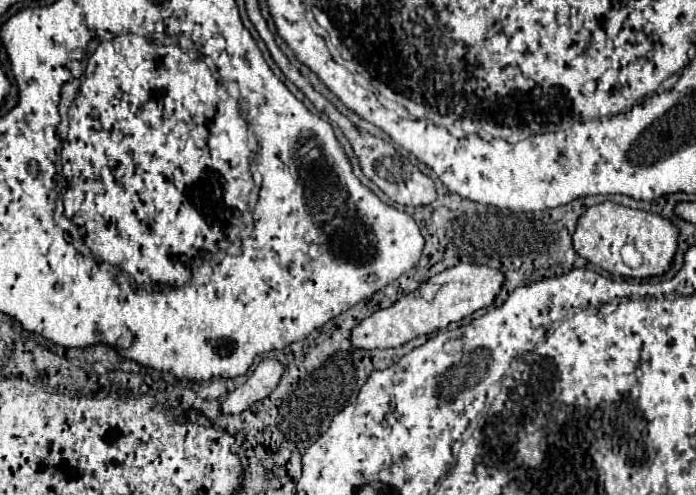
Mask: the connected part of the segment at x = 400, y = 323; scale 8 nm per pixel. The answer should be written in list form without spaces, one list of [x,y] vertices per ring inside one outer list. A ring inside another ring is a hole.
[[[457,264],[447,268],[445,272],[431,276],[427,284],[419,286],[415,292],[403,296],[393,306],[373,312],[369,318],[361,320],[351,330],[351,344],[359,350],[373,350],[373,348],[399,348],[401,344],[447,328],[451,322],[459,322],[471,316],[479,308],[487,308],[493,304],[495,296],[499,294],[505,276],[499,270],[487,266],[473,266],[473,264]]]

